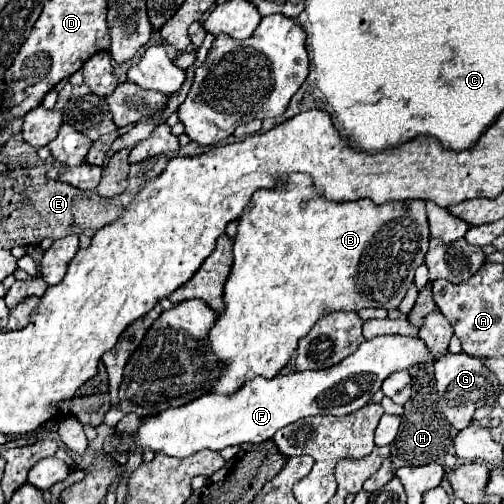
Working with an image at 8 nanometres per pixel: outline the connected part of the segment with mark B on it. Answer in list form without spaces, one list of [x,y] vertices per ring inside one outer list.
[[[292,174],[288,184],[282,188],[274,188],[274,190],[258,190],[252,196],[252,206],[246,208],[242,212],[242,216],[238,218],[238,232],[236,238],[232,242],[232,254],[234,254],[234,262],[230,268],[230,274],[226,278],[224,284],[224,292],[222,292],[222,302],[224,302],[224,310],[218,314],[214,326],[208,332],[208,342],[210,342],[210,350],[214,356],[218,356],[218,362],[222,366],[222,376],[214,382],[214,386],[208,390],[208,394],[224,394],[224,396],[232,396],[234,392],[238,392],[238,388],[242,388],[240,384],[246,384],[248,380],[252,380],[254,376],[278,376],[282,372],[282,368],[290,362],[294,350],[298,348],[298,342],[302,336],[306,336],[306,332],[310,332],[310,328],[324,318],[330,312],[356,312],[360,308],[398,308],[398,304],[402,302],[408,286],[414,280],[414,270],[424,262],[424,254],[428,250],[428,240],[430,240],[430,232],[428,232],[428,220],[426,220],[426,208],[424,208],[424,200],[404,200],[404,202],[388,202],[388,204],[374,204],[372,200],[354,200],[354,202],[326,202],[322,200],[312,188],[310,188],[312,180],[310,176],[304,174]]]

